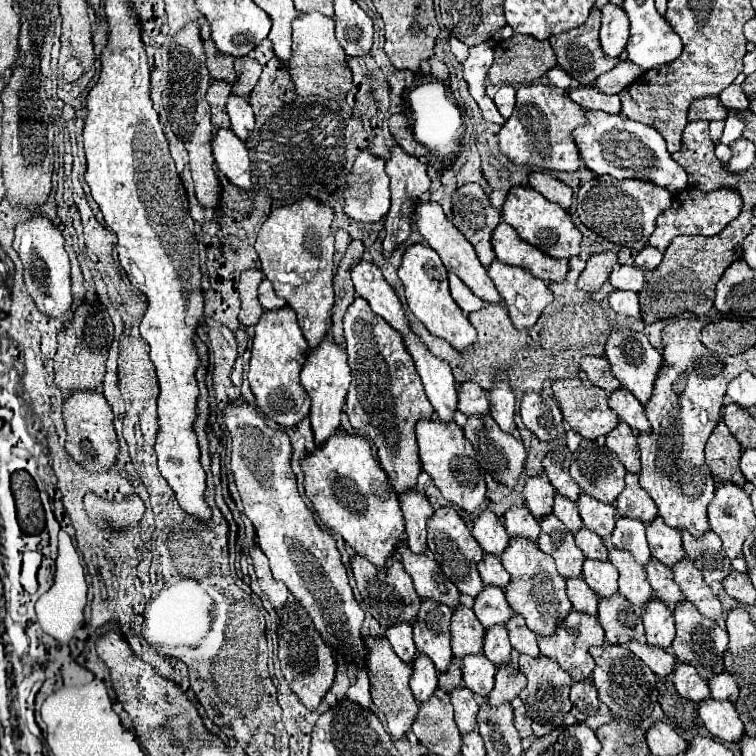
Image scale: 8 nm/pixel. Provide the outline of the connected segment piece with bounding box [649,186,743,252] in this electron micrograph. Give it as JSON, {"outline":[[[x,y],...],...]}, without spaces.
{"outline":[[[687,186],[683,192],[673,196],[673,204],[667,212],[663,212],[657,218],[657,228],[649,236],[649,244],[655,246],[657,250],[665,252],[667,246],[673,242],[675,236],[681,234],[701,234],[701,236],[715,236],[719,234],[731,220],[735,220],[741,214],[741,196],[737,190],[731,188],[719,188],[711,192],[703,192],[697,186]]]}

